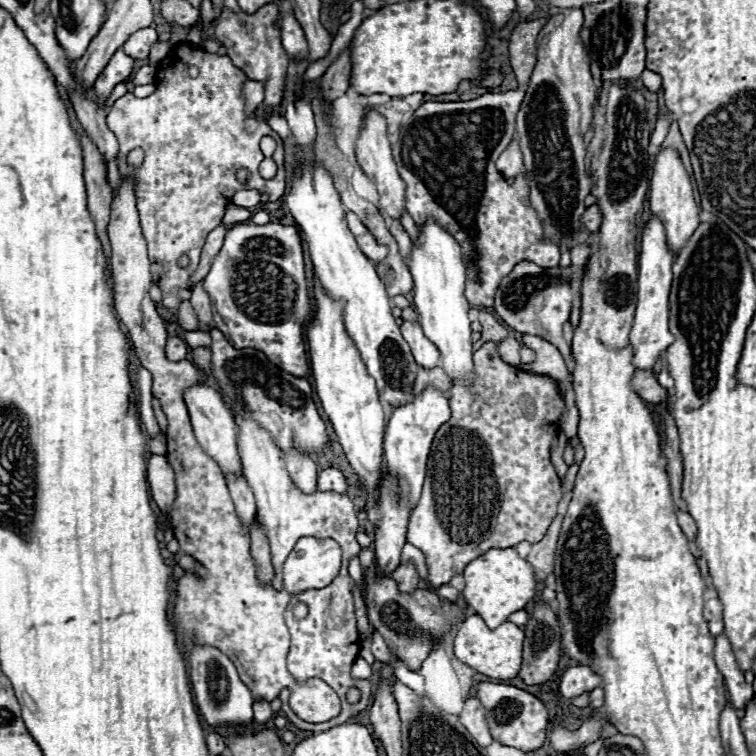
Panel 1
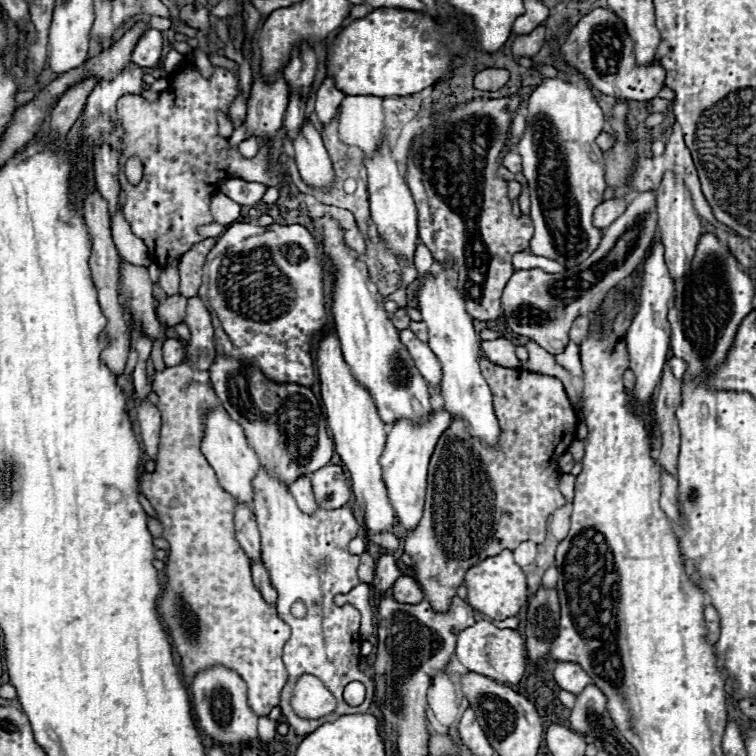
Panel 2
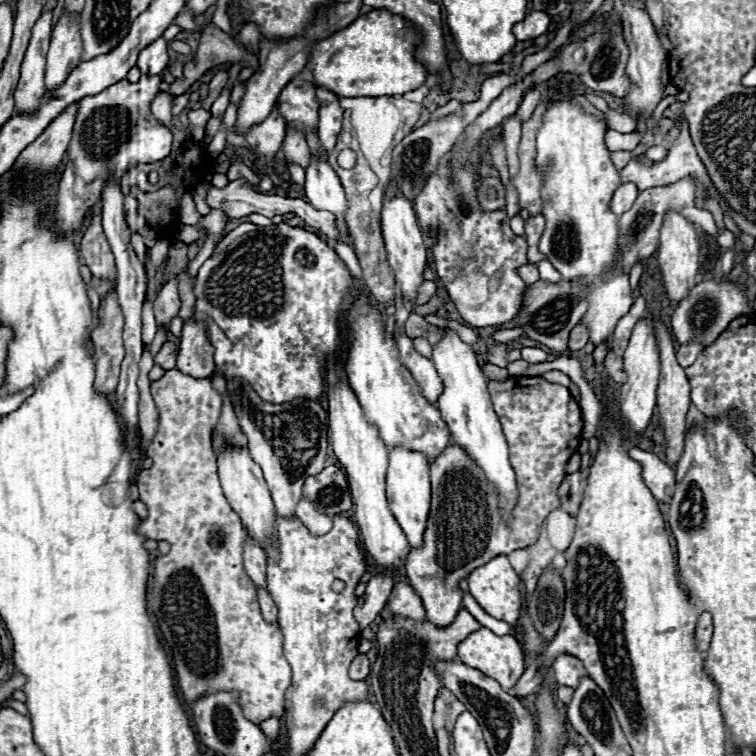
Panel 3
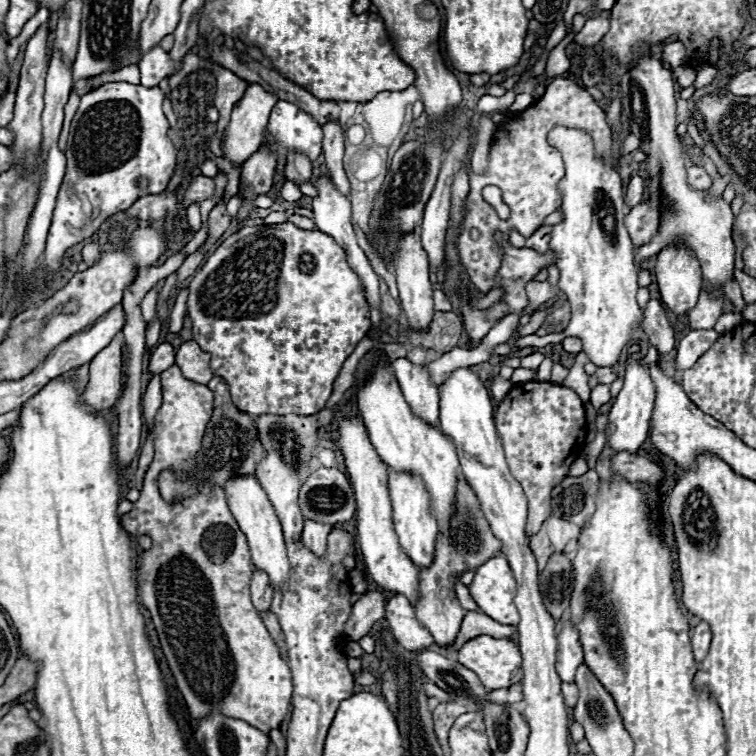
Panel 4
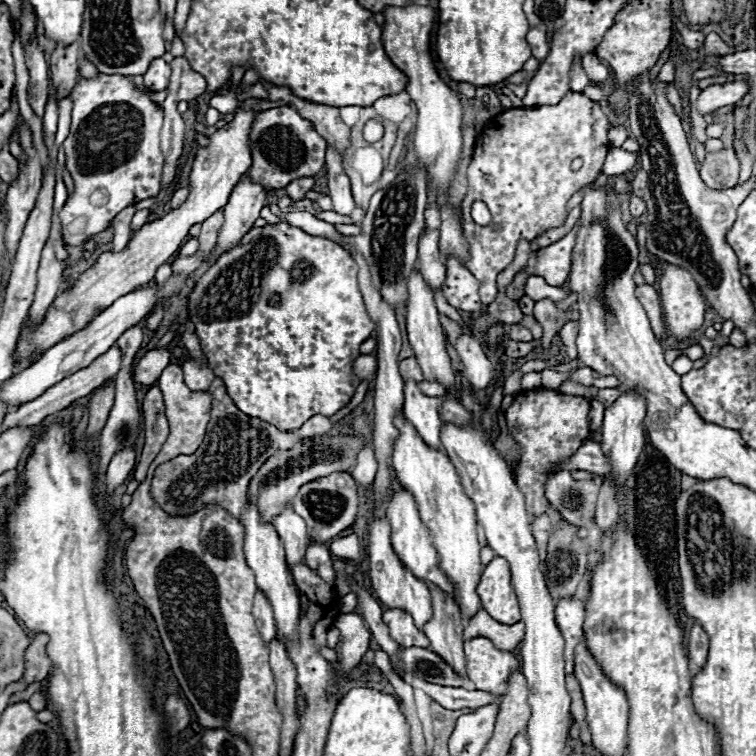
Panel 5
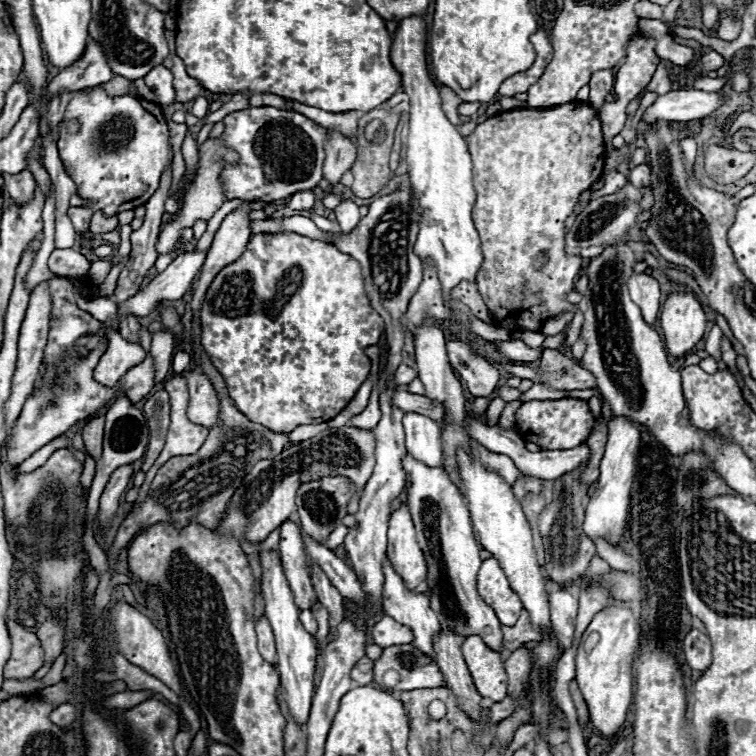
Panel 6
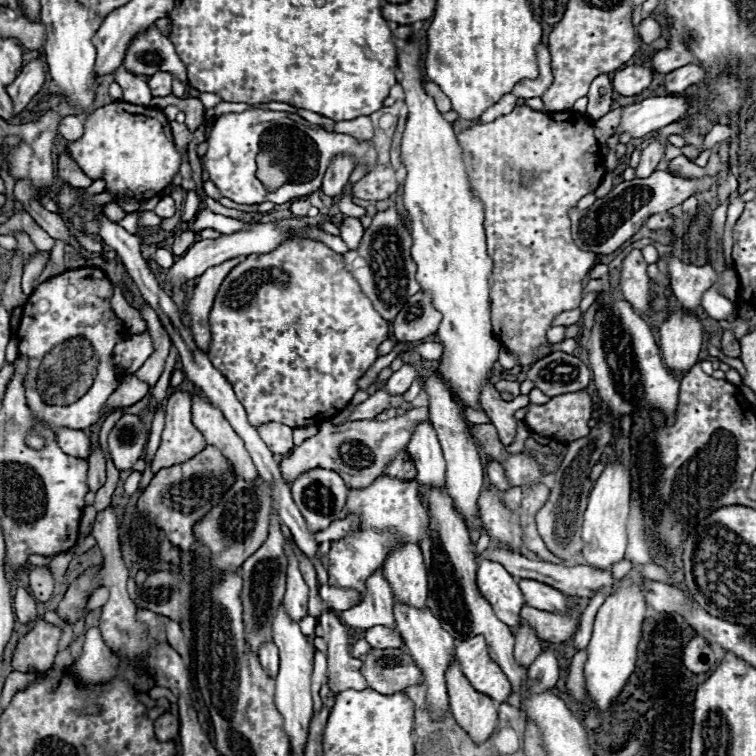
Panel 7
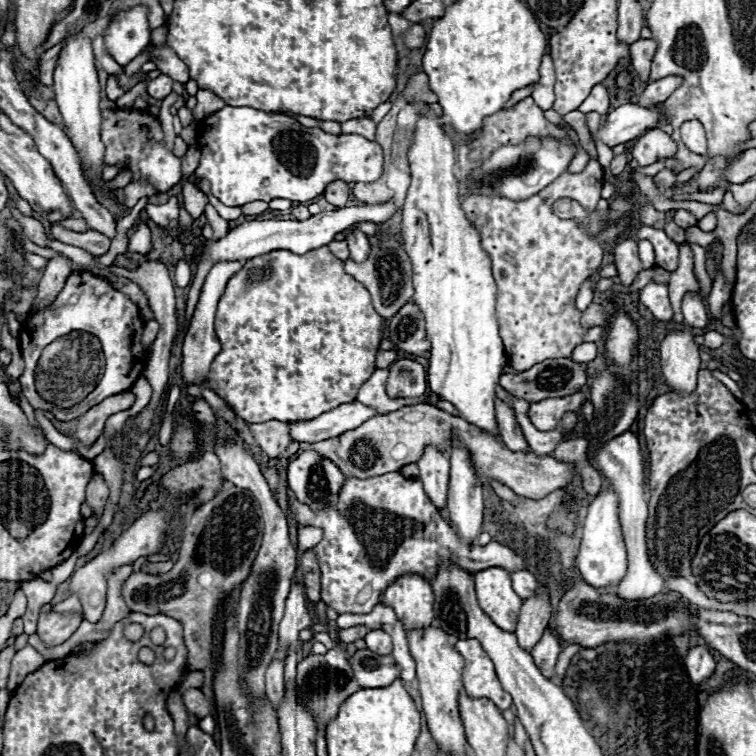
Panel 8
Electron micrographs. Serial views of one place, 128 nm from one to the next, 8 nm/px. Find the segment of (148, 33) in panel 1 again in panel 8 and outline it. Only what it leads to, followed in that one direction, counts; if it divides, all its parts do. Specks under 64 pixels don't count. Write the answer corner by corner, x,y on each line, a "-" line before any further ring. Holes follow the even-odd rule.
160,74
158,78
148,82
148,94
152,98
156,98
156,100
162,100
162,98
166,98
172,92
172,84
174,84
174,80
170,76

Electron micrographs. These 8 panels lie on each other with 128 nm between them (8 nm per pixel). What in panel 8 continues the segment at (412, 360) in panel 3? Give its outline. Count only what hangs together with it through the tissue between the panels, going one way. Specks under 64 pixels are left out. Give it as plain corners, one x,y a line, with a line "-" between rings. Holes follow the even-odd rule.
426,446
420,460
416,462
420,468
420,480
424,484
424,490
428,498
436,504
436,508
446,506
446,492
448,492
448,470
450,462
448,458
434,446

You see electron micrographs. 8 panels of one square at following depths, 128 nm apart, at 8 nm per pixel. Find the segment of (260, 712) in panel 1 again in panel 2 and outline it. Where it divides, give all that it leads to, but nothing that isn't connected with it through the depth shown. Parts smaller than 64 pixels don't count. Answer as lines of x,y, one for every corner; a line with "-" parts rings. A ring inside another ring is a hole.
268,716
258,718
258,736
260,736
262,744
270,744
274,740
276,732
276,722
274,720
270,720

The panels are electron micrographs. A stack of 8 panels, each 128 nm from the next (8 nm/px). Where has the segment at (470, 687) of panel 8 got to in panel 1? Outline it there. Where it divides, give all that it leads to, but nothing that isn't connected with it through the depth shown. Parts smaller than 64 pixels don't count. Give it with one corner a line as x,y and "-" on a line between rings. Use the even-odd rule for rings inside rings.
474,614
474,616
468,616
458,630
454,638
454,654
460,662
468,664
470,668
474,668
484,676
498,678
498,680
512,680
518,676
518,670
520,670
522,642
524,642
524,632
516,624
504,622
496,630
490,630
484,624
484,620

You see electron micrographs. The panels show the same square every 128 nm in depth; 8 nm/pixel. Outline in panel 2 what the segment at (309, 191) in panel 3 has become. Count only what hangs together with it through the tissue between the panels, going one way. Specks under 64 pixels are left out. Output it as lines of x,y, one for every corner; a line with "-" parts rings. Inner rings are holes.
308,120
298,130
298,136
294,136
294,152
304,182
320,192
328,192
334,180
332,162
322,144
320,132

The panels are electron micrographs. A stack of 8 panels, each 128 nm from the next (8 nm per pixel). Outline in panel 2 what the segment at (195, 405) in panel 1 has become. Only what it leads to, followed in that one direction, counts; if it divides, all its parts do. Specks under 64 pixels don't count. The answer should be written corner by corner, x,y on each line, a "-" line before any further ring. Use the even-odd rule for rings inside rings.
222,406
208,408
204,412
204,436
202,436
202,454
210,462
210,466
216,470
216,476
226,492
230,492
238,502
252,502
254,500
254,490
252,490
252,480
258,472
258,456
256,452
248,446
246,436
242,432
242,426
234,422
228,412

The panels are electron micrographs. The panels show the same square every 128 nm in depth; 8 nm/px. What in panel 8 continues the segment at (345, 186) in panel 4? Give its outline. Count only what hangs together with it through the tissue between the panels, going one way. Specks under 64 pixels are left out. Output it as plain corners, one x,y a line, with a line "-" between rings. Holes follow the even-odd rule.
352,228
346,234
346,242
348,242
348,248
350,248
350,258
352,260
356,260
356,262
366,260
368,252
370,252
370,244
368,244
366,234
360,228

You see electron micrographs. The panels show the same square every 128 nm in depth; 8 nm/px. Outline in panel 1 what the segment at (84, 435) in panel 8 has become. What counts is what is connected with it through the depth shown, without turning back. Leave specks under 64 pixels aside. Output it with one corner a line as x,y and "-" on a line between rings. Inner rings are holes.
168,338
166,342
166,358
172,360
172,362
178,362
178,360
184,360
188,354
188,346
182,338

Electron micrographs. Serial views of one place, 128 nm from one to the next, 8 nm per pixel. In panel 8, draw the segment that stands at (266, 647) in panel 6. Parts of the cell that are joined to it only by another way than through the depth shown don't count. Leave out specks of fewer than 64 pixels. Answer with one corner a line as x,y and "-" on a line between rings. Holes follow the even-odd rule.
274,658
266,668
266,696
274,708
284,696
284,664
280,658

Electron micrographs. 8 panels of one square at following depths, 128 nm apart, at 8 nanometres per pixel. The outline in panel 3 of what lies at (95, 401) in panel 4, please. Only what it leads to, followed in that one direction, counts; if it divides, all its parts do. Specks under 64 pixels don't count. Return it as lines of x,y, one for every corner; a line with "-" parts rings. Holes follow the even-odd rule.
110,290
106,298
102,298
98,318
100,324
92,332
92,342
96,348
96,390
102,394
112,394
118,386
120,362
124,358
122,346
124,316
120,312
114,290

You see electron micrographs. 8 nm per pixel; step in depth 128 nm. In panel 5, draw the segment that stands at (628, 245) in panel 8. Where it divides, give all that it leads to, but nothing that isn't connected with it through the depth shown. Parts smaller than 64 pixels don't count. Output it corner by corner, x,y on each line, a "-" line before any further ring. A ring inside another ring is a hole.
644,284
644,286
638,286
636,288
636,296
642,302
642,306
644,306
644,310
646,310
648,318
650,318
650,324
652,324
654,334
658,336
658,340
662,340
664,330
666,330
666,324
664,324
664,318
662,318
662,306
660,306
658,292
654,290
654,286

